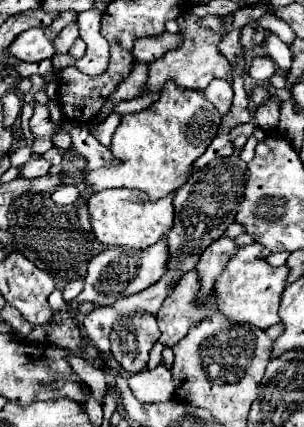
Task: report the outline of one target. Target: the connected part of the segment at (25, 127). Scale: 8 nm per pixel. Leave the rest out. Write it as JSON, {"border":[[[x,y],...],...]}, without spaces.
{"border":[[[31,100],[31,102],[27,102],[25,106],[21,109],[21,130],[27,139],[31,141],[34,140],[34,136],[29,128],[29,118],[31,118],[31,114],[33,114],[33,106],[35,106],[35,100]]]}

